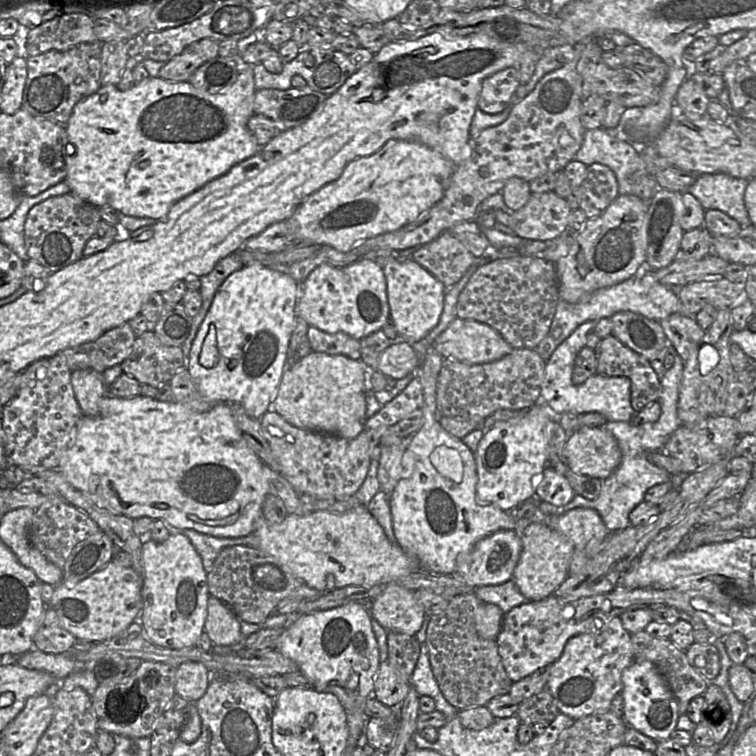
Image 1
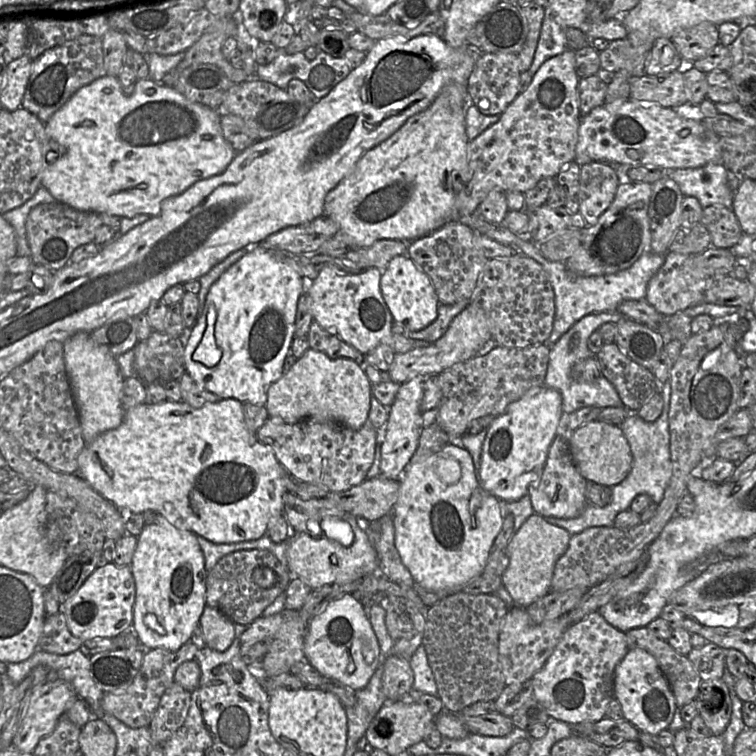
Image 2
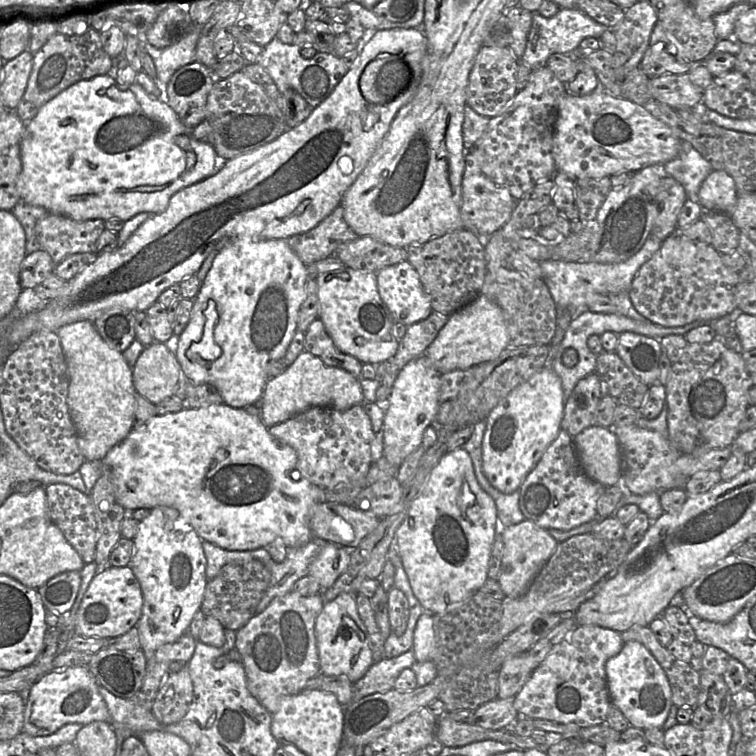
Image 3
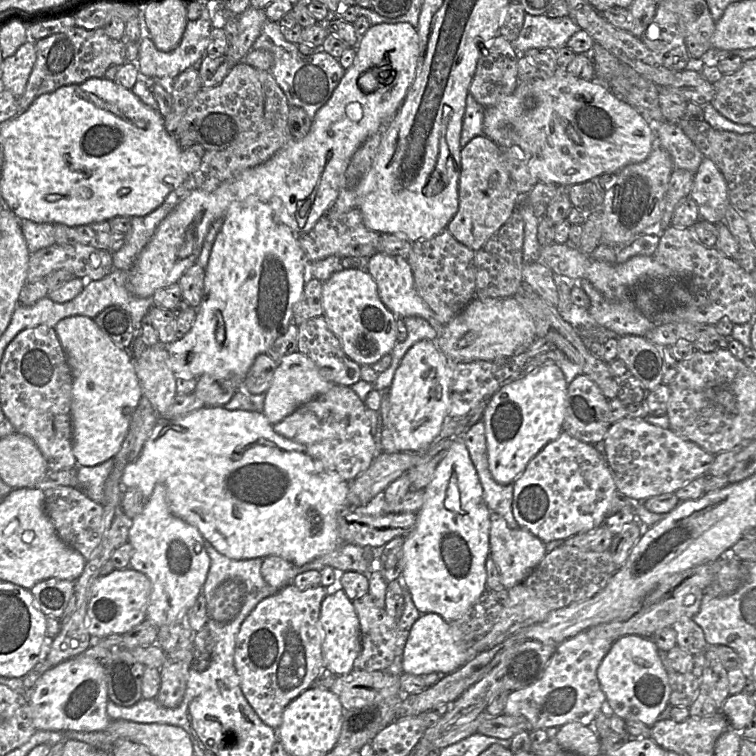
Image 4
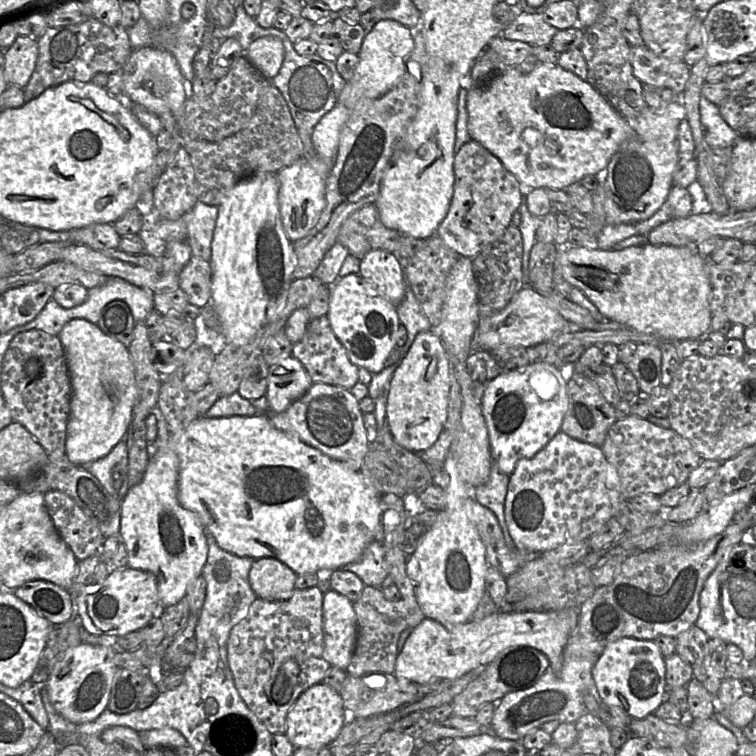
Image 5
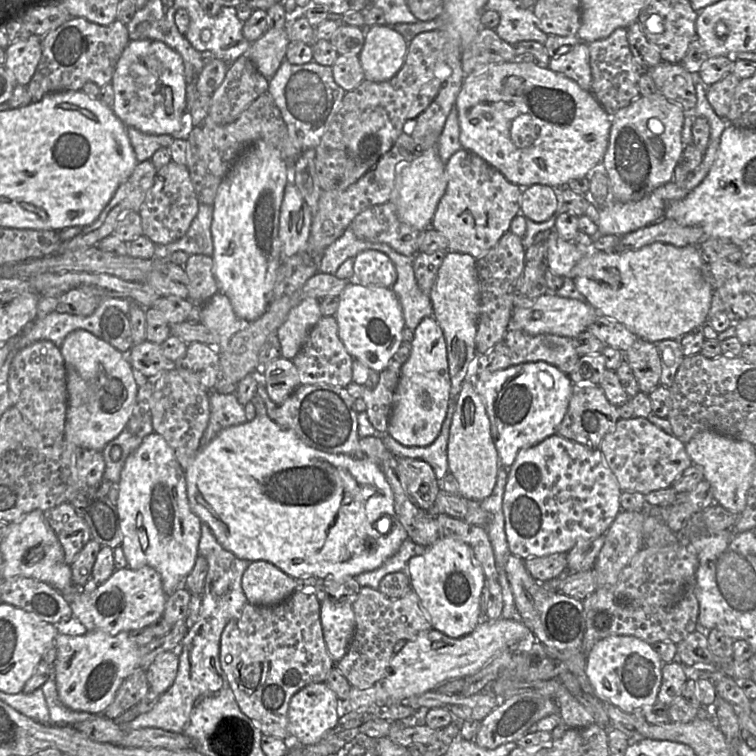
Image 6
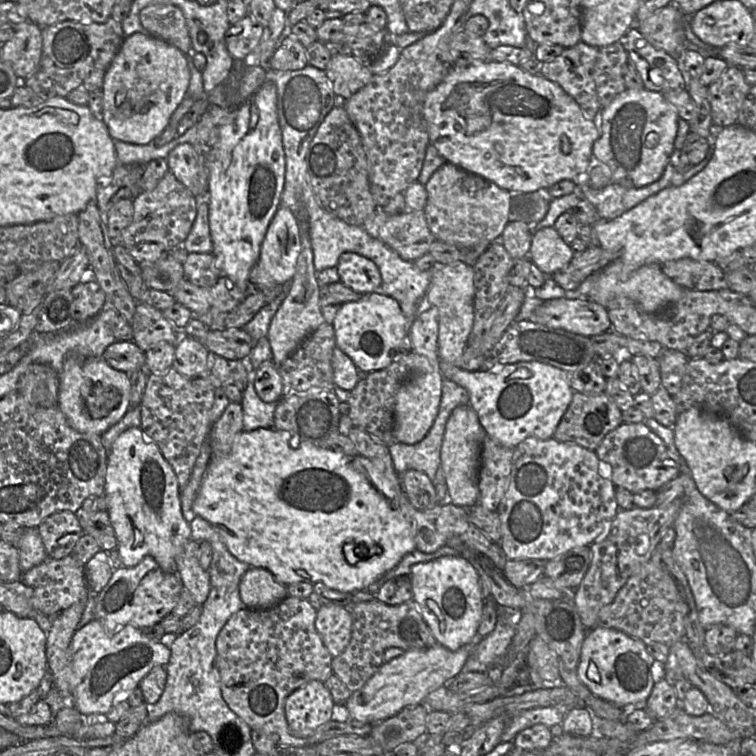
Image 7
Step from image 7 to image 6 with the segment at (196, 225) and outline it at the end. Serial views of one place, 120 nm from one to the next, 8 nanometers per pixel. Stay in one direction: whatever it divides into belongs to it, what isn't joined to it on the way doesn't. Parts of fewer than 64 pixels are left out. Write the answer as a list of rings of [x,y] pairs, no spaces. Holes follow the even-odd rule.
[[[200,203],[198,213],[185,235],[170,244],[158,245],[157,256],[170,256],[178,250],[189,255],[212,256],[214,251],[211,233],[213,208],[213,205]]]

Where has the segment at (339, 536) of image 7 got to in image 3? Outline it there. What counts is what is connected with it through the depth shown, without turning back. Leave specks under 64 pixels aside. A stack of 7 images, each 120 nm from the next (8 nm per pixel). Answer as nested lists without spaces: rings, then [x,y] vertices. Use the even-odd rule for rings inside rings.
[[[224,403],[210,404],[201,408],[185,408],[175,413],[156,415],[144,425],[132,428],[128,436],[113,447],[102,460],[103,474],[106,474],[113,485],[117,502],[128,512],[139,508],[149,510],[155,507],[172,507],[179,512],[177,522],[189,524],[202,540],[231,551],[250,551],[265,548],[277,538],[281,538],[287,548],[297,548],[306,545],[313,539],[312,531],[307,524],[307,515],[315,503],[327,501],[324,489],[312,484],[305,478],[295,481],[291,473],[297,468],[296,451],[284,442],[274,438],[259,416],[249,414],[244,408],[233,408]]]

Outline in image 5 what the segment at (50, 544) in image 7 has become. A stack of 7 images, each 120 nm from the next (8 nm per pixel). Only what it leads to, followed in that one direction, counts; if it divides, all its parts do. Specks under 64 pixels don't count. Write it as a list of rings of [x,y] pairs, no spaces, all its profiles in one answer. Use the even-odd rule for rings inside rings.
[[[49,490],[44,494],[44,503],[54,527],[78,561],[94,555],[103,545],[98,526],[71,497]]]

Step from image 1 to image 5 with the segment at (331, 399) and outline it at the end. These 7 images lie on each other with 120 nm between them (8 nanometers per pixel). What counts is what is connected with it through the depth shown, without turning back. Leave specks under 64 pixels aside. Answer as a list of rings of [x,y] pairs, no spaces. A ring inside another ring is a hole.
[[[292,356],[269,366],[267,380],[267,413],[283,412],[313,384],[301,362]]]

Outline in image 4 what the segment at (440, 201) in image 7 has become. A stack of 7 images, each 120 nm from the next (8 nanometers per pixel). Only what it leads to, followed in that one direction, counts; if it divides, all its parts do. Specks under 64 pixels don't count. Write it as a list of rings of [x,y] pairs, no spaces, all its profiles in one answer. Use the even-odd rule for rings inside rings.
[[[477,136],[461,149],[459,208],[447,230],[477,252],[509,220],[521,199],[508,172],[502,148],[486,136]]]

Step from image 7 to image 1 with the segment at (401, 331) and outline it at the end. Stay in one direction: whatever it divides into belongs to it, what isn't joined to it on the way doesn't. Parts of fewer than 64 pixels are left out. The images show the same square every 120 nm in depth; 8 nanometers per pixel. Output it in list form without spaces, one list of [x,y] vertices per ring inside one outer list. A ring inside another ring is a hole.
[[[364,257],[345,267],[322,263],[307,276],[302,285],[296,316],[301,316],[309,325],[324,332],[344,332],[361,340],[380,330],[389,317],[383,268]],[[459,317],[435,338],[432,348],[443,358],[467,364],[493,362],[514,349],[489,325]]]

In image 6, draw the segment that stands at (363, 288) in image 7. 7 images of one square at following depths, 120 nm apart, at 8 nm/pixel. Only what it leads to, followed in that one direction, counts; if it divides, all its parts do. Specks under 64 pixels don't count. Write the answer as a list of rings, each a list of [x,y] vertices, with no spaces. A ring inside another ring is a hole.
[[[367,249],[359,252],[353,259],[353,274],[357,282],[388,288],[391,288],[395,283],[396,268],[385,253]]]

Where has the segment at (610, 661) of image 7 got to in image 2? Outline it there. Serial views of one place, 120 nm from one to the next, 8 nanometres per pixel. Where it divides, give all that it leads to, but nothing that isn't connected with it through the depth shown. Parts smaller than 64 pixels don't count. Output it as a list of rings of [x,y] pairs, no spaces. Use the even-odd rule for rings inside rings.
[[[641,648],[629,649],[614,672],[614,698],[622,707],[624,719],[639,731],[657,735],[672,722],[676,700],[653,655]]]

